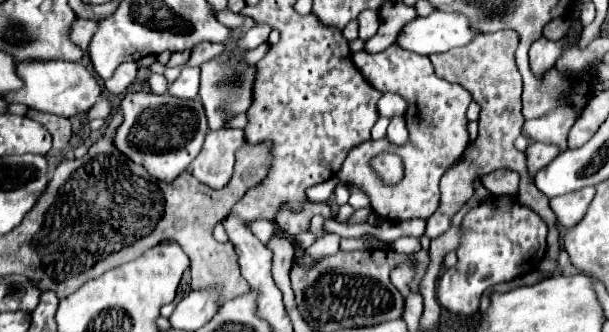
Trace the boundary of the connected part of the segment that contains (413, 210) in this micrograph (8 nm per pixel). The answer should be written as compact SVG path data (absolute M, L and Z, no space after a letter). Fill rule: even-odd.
M394 44L393 46L390 46L386 50L383 50L383 52L377 52L377 54L367 54L367 52L365 51L359 52L359 54L353 54L353 63L355 64L355 66L357 66L357 68L359 68L359 72L363 72L363 78L365 78L365 80L367 80L367 82L369 82L369 84L371 84L373 88L377 88L379 92L397 92L397 94L401 94L403 98L407 98L407 102L409 102L409 110L407 110L407 114L405 114L405 118L407 118L407 128L409 128L409 132L411 132L411 136L409 136L409 142L407 142L407 144L405 144L403 148L397 148L397 150L395 150L395 148L391 148L391 144L387 144L387 140L385 140L385 138L383 138L383 140L367 140L367 142L363 142L363 144L359 144L359 146L355 146L355 148L353 148L353 150L349 152L349 156L347 156L347 160L345 160L345 162L343 162L343 166L341 166L341 172L339 172L337 176L339 176L339 178L341 178L343 182L353 182L353 184L359 184L359 188L363 188L363 190L367 190L367 194L371 196L371 206L373 206L373 210L377 212L377 216L381 216L381 218L389 218L389 220L413 220L413 218L423 218L423 220L427 220L427 218L429 218L429 216L431 216L431 214L433 214L433 212L435 212L435 210L437 210L439 206L439 182L441 180L441 176L443 176L443 174L445 174L445 172L449 170L449 166L451 166L451 164L453 164L453 162L457 160L457 154L461 154L461 150L465 150L465 148L467 148L467 118L465 118L465 110L467 110L467 106L469 106L469 102L471 102L471 98L467 98L467 92L465 92L465 89L463 87L459 86L458 84L449 83L446 80L443 80L443 78L437 77L434 71L433 65L431 64L431 61L427 56L419 55L417 53L404 50L399 46L397 46L396 44ZM391 150L395 150L395 152L391 152ZM381 152L391 152L391 154L397 154L397 156L399 156L399 158L403 160L403 168L405 168L405 170L403 170L403 178L399 180L399 184L393 184L393 186L391 186L391 184L369 184L369 182L379 182L379 176L377 176L377 174L373 172L373 168L369 166L369 162L371 162L371 158L375 158L375 156L379 156Z

